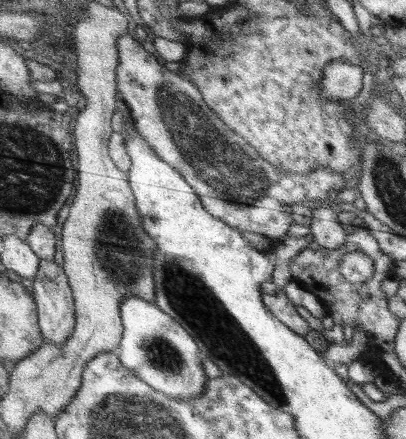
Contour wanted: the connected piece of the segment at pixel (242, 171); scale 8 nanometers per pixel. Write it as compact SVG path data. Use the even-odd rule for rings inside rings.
M128 33L118 39L118 52L117 89L127 104L135 128L154 152L181 174L200 197L203 207L219 221L224 221L239 233L259 233L267 240L282 237L294 222L289 211L291 205L315 199L326 201L331 189L343 189L345 180L342 174L328 167L316 167L309 173L291 173L273 167L252 145L219 120L188 77L167 70Z

